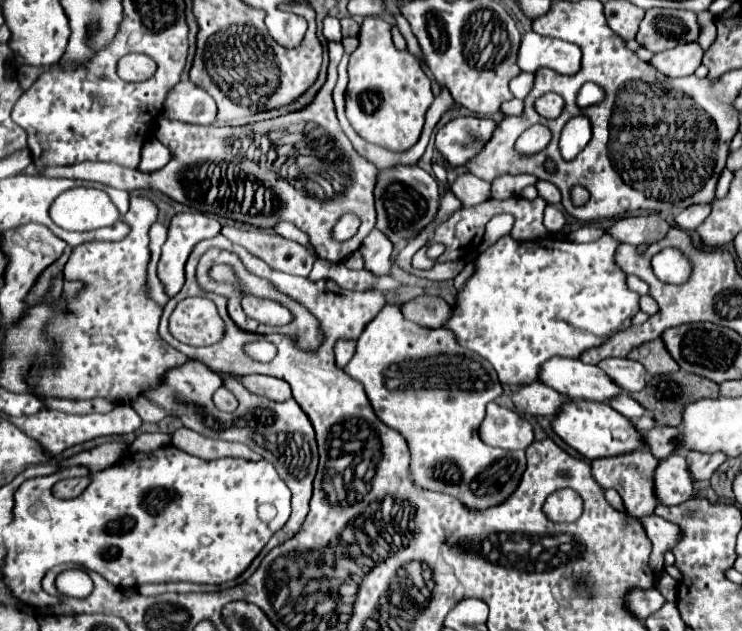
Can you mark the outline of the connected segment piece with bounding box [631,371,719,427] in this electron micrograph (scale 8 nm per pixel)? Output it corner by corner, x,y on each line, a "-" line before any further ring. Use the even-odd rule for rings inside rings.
675,371
671,375
659,375
659,377
651,377
651,381
647,383
647,387
639,393
631,395
637,403
641,403
643,407
647,407
657,425
671,425
671,427
681,427
681,413
685,409
687,403
699,401
699,399
717,399
719,397
719,385
705,379
705,377
697,377
693,373
685,373
685,371
-
707,385
707,391
705,391

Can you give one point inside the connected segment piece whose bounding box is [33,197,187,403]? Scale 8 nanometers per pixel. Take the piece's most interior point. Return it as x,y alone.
108,341

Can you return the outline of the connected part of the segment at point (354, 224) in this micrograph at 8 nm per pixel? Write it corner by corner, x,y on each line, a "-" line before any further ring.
349,213
349,215
343,215
337,221
337,227
333,229
333,235
335,235
337,241
345,241
345,239
351,239
357,233
357,227
359,227
359,219

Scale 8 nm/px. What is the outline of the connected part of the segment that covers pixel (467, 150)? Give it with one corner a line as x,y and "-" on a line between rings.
457,117
437,131
435,149
451,167
461,167
485,147
495,127
489,117

